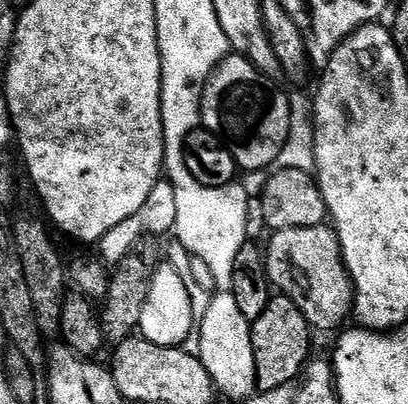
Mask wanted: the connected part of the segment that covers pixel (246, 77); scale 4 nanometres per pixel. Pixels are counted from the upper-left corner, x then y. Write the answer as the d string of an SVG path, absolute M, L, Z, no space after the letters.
M229 54L213 69L201 90L201 123L233 156L238 169L257 172L265 168L285 148L289 140L289 100L273 85L274 81L243 56Z

